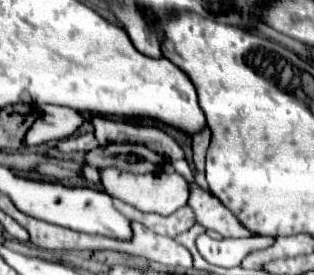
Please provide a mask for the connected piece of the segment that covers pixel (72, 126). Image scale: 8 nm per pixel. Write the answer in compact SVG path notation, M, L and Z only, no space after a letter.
M53 104L39 106L37 120L25 134L25 146L37 146L43 142L67 138L83 122L87 122L87 116L69 106L53 106Z

